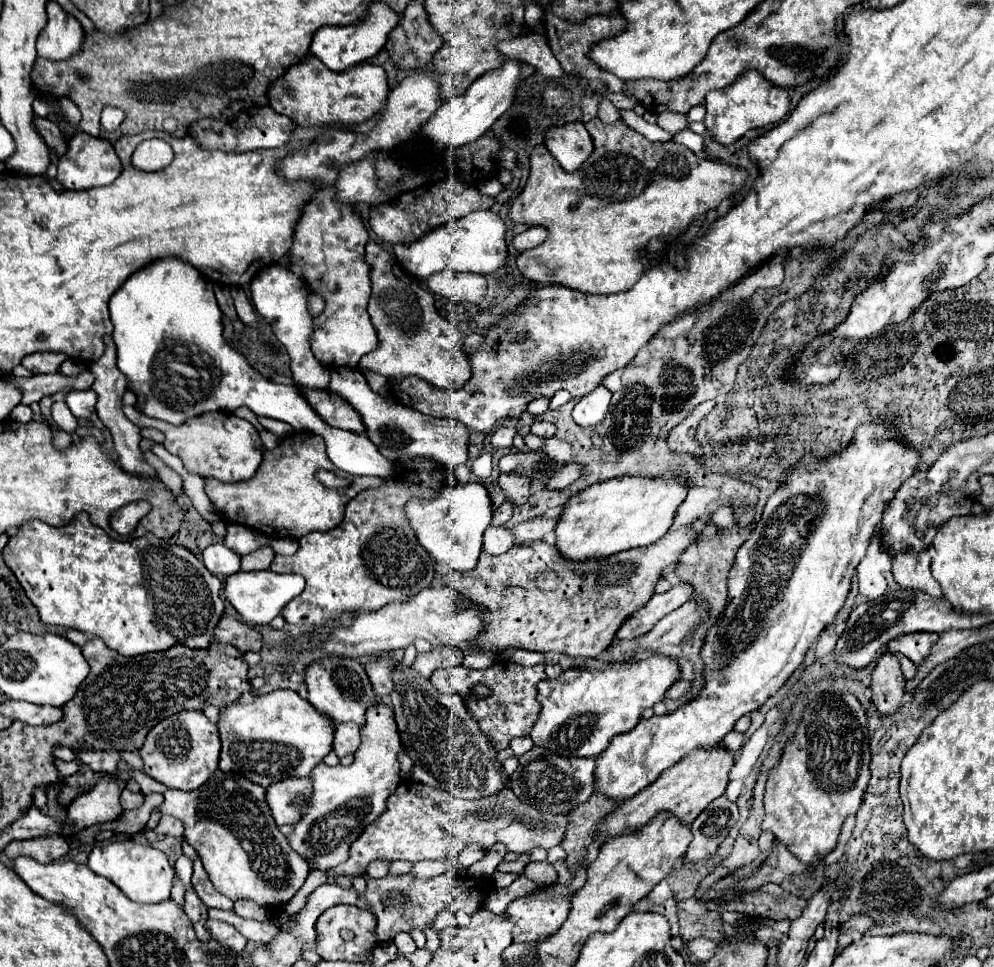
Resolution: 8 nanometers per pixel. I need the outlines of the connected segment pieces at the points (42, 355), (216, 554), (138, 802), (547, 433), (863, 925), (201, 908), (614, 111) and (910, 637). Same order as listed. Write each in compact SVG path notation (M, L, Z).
M36 352L22 360L22 366L32 370L34 374L52 374L60 370L60 364L68 360L68 354L62 352Z
M210 544L202 552L206 568L216 576L230 576L240 570L240 556L226 548L224 544Z
M124 788L120 804L122 804L122 810L136 810L142 806L142 794L132 794L128 788Z
M536 420L536 422L532 424L530 432L536 434L536 436L540 436L540 438L552 438L552 436L556 434L556 426L550 424L550 422L540 422L540 420Z
M854 916L850 922L846 922L846 924L842 924L842 926L840 926L840 932L846 932L846 930L850 928L850 932L864 934L870 926L872 926L872 920L868 920L866 916Z
M190 886L186 890L186 896L184 896L184 912L190 916L192 924L194 924L194 932L200 940L208 940L210 934L206 932L204 924L208 920L208 906L198 898L198 894L194 892L194 888Z
M600 100L600 108L598 108L598 118L600 120L604 120L604 122L608 122L608 124L612 124L612 122L616 122L616 120L620 120L620 112L618 112L618 108L610 102L610 100Z
M914 632L914 634L904 634L898 636L896 640L888 642L890 652L900 652L906 658L910 658L914 664L918 664L920 660L924 660L932 648L932 644L936 644L938 634L930 634L930 632Z

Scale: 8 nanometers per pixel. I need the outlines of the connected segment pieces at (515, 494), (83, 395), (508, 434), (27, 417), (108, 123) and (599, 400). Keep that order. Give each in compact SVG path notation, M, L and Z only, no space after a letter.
M500 474L498 484L506 492L506 498L514 504L526 504L530 498L530 478L518 474Z
M72 390L66 394L66 404L70 408L70 412L76 416L76 418L88 418L92 412L94 412L94 406L96 406L96 392L94 390Z
M498 428L492 436L491 442L494 448L512 448L512 438L516 436L516 428Z
M18 404L14 410L12 410L12 414L10 414L14 420L18 420L18 422L32 422L32 410L30 410L30 406L24 406L24 404Z
M104 108L104 112L102 112L102 128L104 130L116 132L122 120L124 120L124 114L118 112L118 108Z
M598 386L576 402L572 410L572 418L580 426L596 426L598 422L604 420L608 404L610 404L610 390Z

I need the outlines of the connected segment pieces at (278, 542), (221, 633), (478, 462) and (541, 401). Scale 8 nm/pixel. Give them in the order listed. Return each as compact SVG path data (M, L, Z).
M276 538L276 540L272 540L270 546L276 554L294 554L298 548L296 540L292 540L292 538Z
M222 616L218 620L214 628L214 638L224 644L234 644L242 652L248 652L248 650L260 652L262 648L262 634L232 616Z
M489 452L481 454L474 461L472 471L480 479L487 478L492 471L492 454Z
M537 398L528 405L527 411L533 416L541 416L548 410L550 399L548 398Z

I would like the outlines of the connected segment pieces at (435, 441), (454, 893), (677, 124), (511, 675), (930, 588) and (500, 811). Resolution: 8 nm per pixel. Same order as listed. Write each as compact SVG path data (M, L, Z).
M336 368L332 370L330 390L348 400L356 412L360 412L368 438L376 444L376 448L388 458L388 460L400 460L400 458L432 458L448 468L456 468L466 462L468 458L468 438L470 432L460 424L460 420L448 420L448 418L432 418L426 414L420 414L408 406L394 404L384 400L380 394L372 392L366 378L360 374L358 368Z
M446 872L440 876L434 876L430 880L420 880L412 874L400 874L400 876L384 876L384 878L370 878L368 874L362 876L366 880L366 892L364 900L368 902L370 910L376 916L376 940L378 942L390 942L398 932L412 932L414 928L424 928L426 924L432 924L438 912L466 912L472 914L482 906L480 900L480 888L490 888L490 880L480 876L466 876L464 880L456 880L454 874Z
M662 112L658 116L658 126L674 136L688 128L688 118L686 118L686 114L678 114L678 112Z
M496 660L490 668L470 670L466 666L452 666L446 670L436 670L430 680L438 692L470 692L466 696L466 708L472 718L480 724L482 732L488 736L496 750L508 748L508 742L516 736L526 736L536 722L540 712L540 702L536 698L536 684L546 678L544 666L520 666L508 660Z
M922 550L918 554L914 552L894 554L892 574L894 574L894 580L902 588L916 588L916 590L928 592L930 596L942 598L940 584L932 578L932 572L930 572L930 552L928 550Z
M404 780L396 792L388 798L388 808L382 812L364 832L350 844L350 856L346 862L338 864L336 868L328 871L328 877L336 877L346 874L346 876L360 876L368 868L368 864L376 858L386 858L386 860L410 860L410 862L420 862L420 860L438 860L446 856L458 856L468 844L478 842L484 848L490 848L496 842L502 842L508 846L510 852L530 852L534 848L552 848L562 844L564 834L568 828L568 816L566 814L542 814L532 806L522 804L510 788L496 796L480 798L480 800L460 800L452 798L448 792L440 788L430 788L420 782Z

